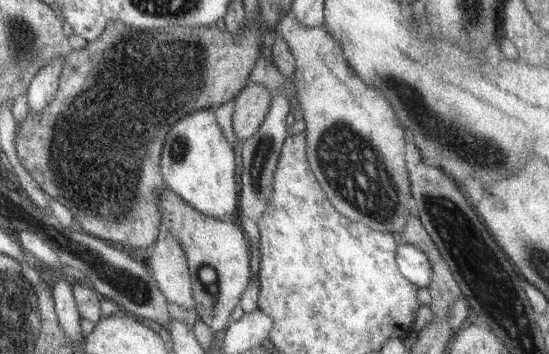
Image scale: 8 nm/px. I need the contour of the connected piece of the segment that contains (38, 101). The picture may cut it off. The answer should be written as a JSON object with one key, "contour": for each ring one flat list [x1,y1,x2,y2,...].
{"contour":[[56,57,52,63,46,63,44,67,40,67,34,73,34,78,25,93,28,95,30,111,38,113,42,107,46,107,46,103,57,92,59,88,59,76,61,75,64,61,64,57,62,59]]}

